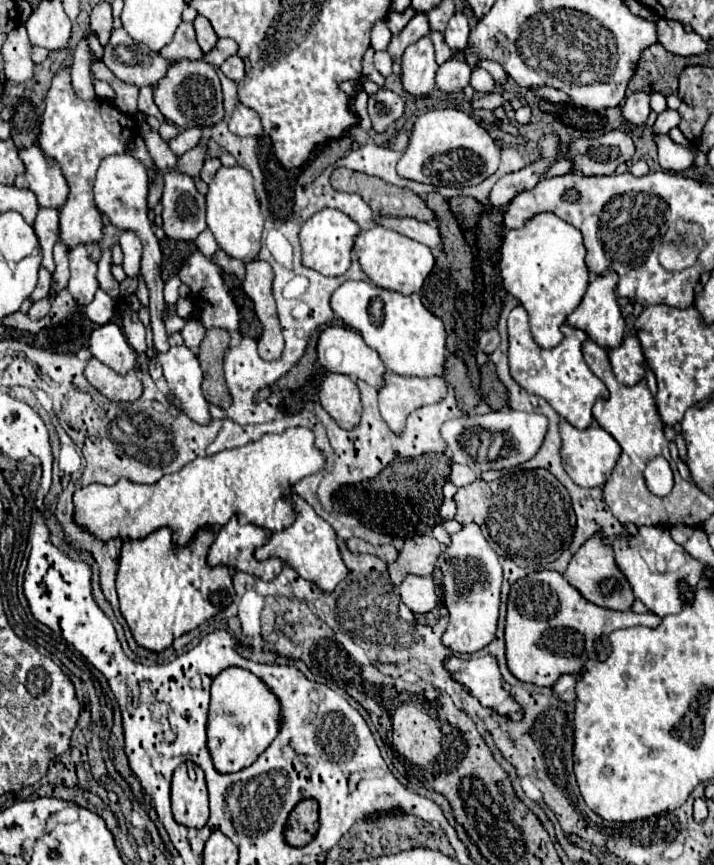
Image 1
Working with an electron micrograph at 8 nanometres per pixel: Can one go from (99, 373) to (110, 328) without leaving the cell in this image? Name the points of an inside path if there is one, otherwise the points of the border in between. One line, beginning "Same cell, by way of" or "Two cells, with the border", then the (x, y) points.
Two cells, with the border (94, 358), (107, 364), (112, 370), (120, 374), (134, 370)

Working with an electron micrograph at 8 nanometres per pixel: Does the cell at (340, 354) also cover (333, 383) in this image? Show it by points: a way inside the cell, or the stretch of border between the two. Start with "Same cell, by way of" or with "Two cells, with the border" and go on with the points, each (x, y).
Two cells, with the border (326, 373), (345, 374), (346, 376), (352, 378), (352, 380), (357, 381)

